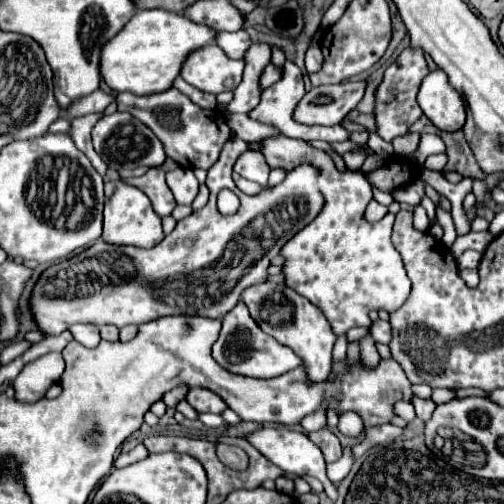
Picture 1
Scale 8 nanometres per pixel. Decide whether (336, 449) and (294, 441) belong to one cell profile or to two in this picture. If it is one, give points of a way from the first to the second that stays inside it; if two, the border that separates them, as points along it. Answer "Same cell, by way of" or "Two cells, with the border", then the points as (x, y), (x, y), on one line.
Two cells, with the border (307, 434), (308, 438), (320, 448), (327, 464)

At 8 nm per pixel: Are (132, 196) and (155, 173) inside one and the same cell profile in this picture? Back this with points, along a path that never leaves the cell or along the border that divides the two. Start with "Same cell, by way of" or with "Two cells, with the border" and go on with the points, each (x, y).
Two cells, with the border (125, 180), (126, 183), (137, 186), (139, 190), (142, 190), (147, 195), (147, 198), (149, 198), (149, 200), (151, 201), (153, 210), (162, 219)

